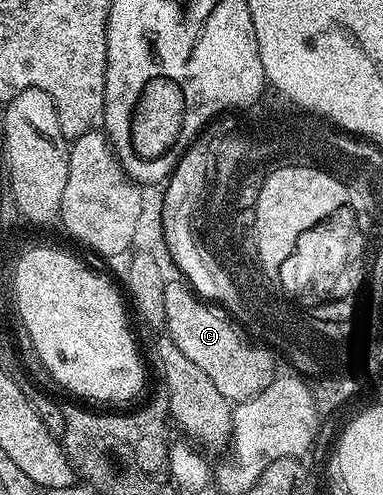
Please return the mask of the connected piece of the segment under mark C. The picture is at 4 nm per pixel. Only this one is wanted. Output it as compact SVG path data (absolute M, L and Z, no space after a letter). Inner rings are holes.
M186 282L165 283L164 307L166 334L171 336L177 349L181 349L181 353L185 353L185 357L189 357L189 361L193 361L193 365L197 365L197 369L201 369L201 373L206 373L209 381L217 385L217 393L232 404L238 405L257 397L257 393L277 378L276 356L266 346L248 338L239 323L218 303L200 297Z

